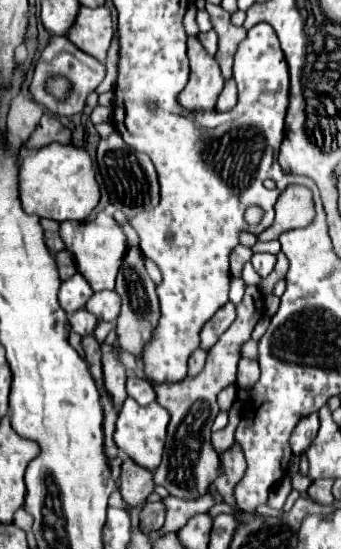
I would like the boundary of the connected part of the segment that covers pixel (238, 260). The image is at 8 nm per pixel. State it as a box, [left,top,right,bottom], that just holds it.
[230,245,252,277]

